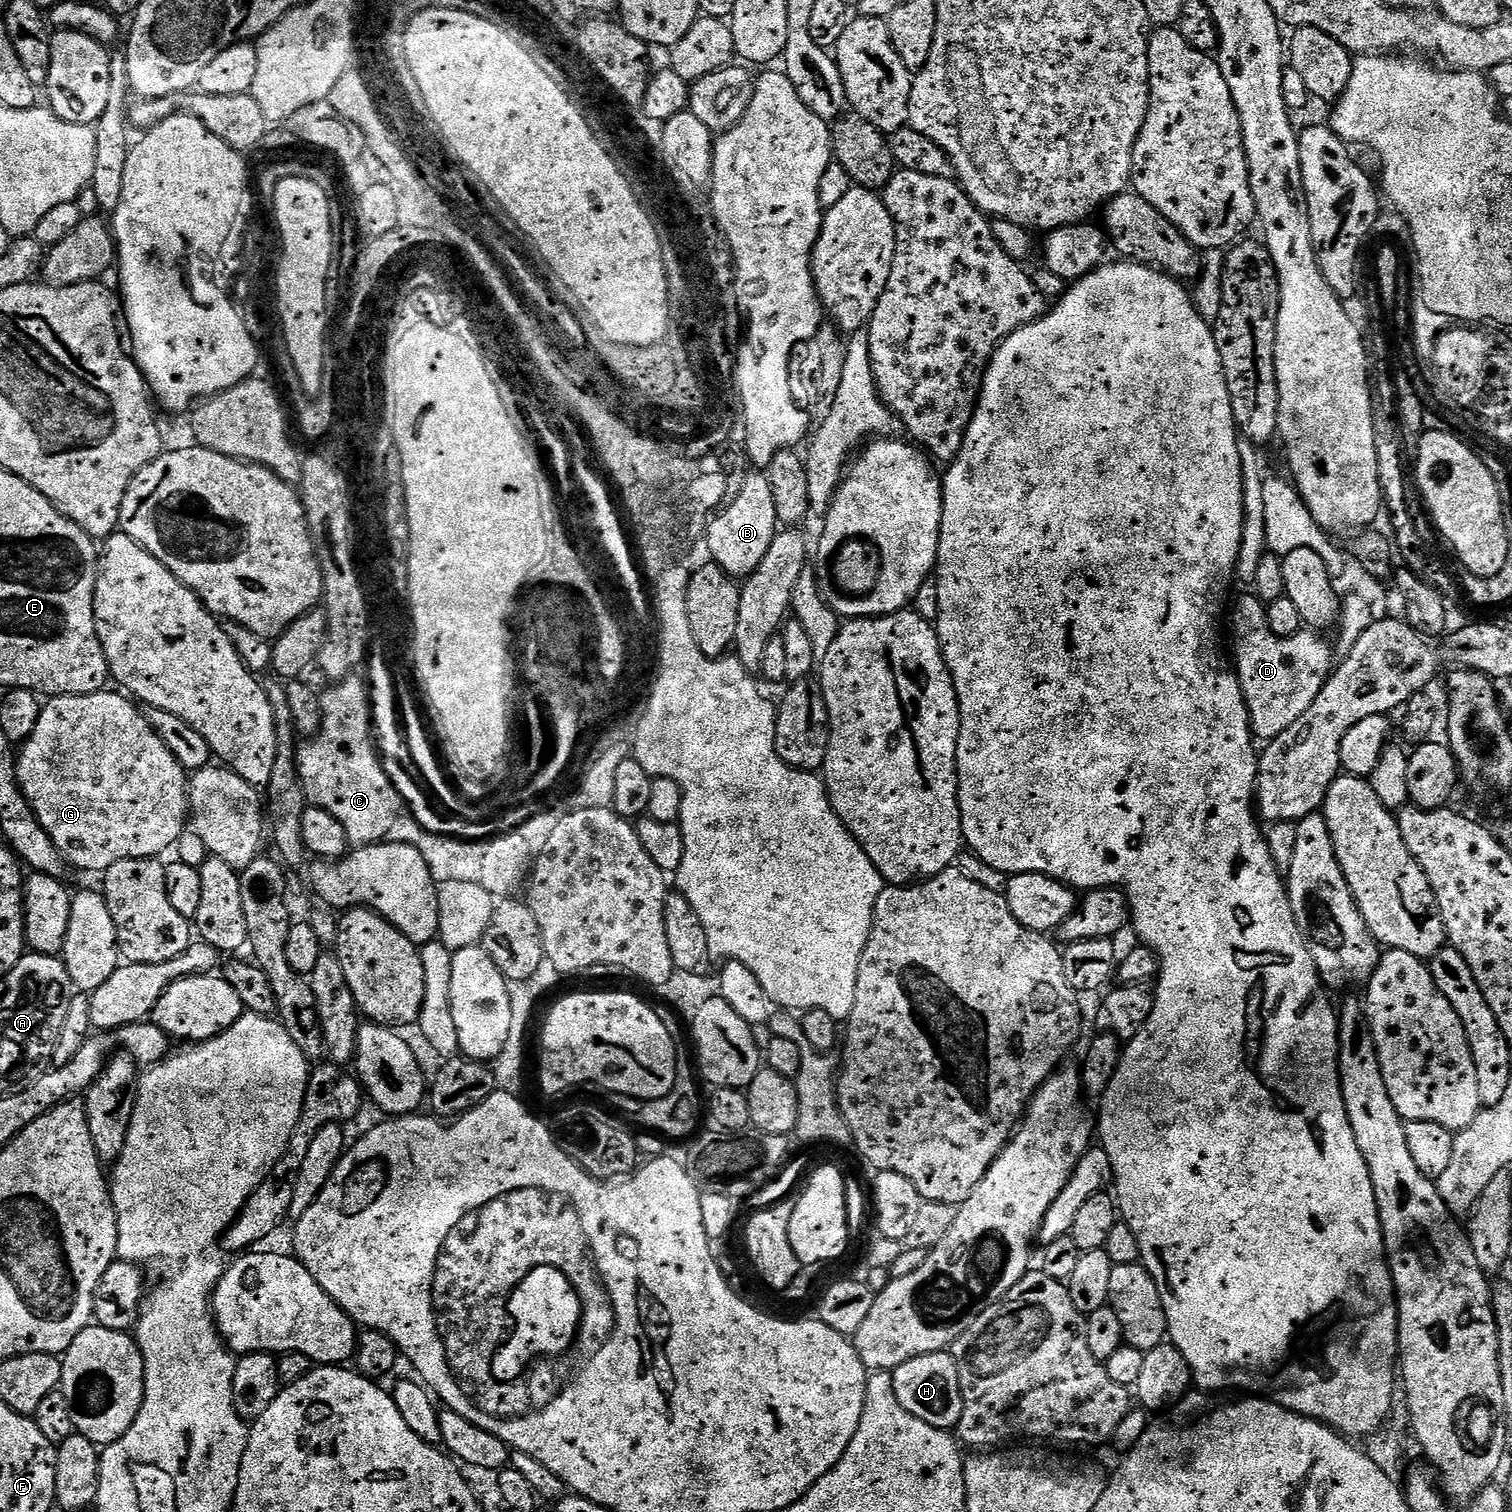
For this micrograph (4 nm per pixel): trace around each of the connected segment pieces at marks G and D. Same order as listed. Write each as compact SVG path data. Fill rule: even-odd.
M105 690L85 696L51 697L41 707L38 726L34 726L34 734L30 734L30 738L25 744L19 745L16 757L16 773L22 794L30 802L32 813L36 815L38 822L46 830L46 834L50 834L54 846L58 846L58 850L71 867L73 864L74 867L81 868L84 872L96 872L96 874L103 874L110 866L114 866L116 860L125 860L126 858L146 860L163 857L163 852L167 848L169 851L175 845L176 839L186 831L186 821L190 816L189 777L183 766L176 761L174 754L170 754L170 750L166 750L166 742L162 742L162 738L150 726L143 711L127 695L121 694L119 691L116 691L117 693L112 691Z
M1257 595L1242 597L1234 608L1230 620L1232 626L1232 648L1234 650L1234 667L1236 676L1240 680L1240 689L1248 707L1248 717L1252 723L1252 734L1257 741L1267 742L1278 738L1282 730L1290 730L1306 710L1310 710L1310 702L1318 698L1322 686L1328 681L1334 667L1332 648L1323 640L1323 635L1312 630L1301 630L1290 638L1278 638L1272 630L1268 620L1268 611L1265 603Z

